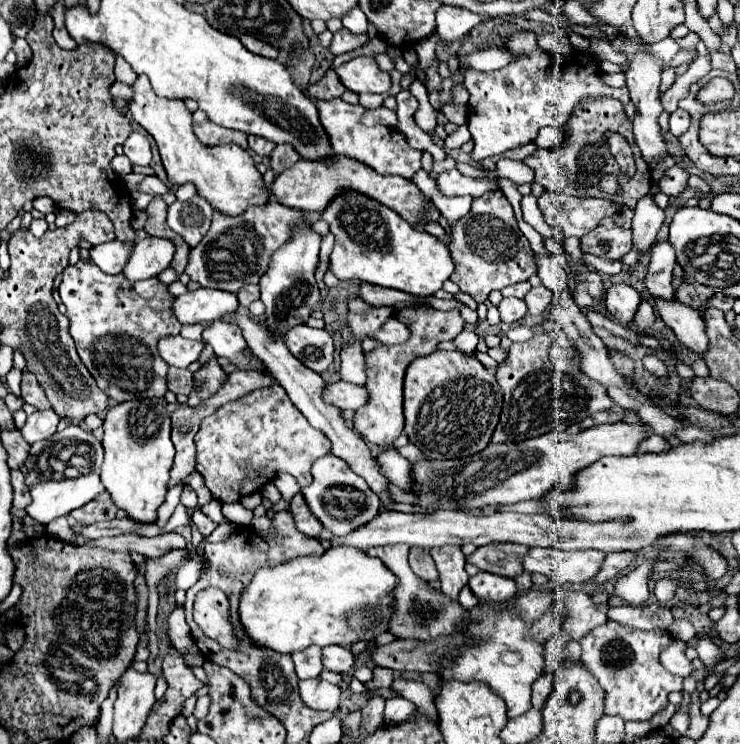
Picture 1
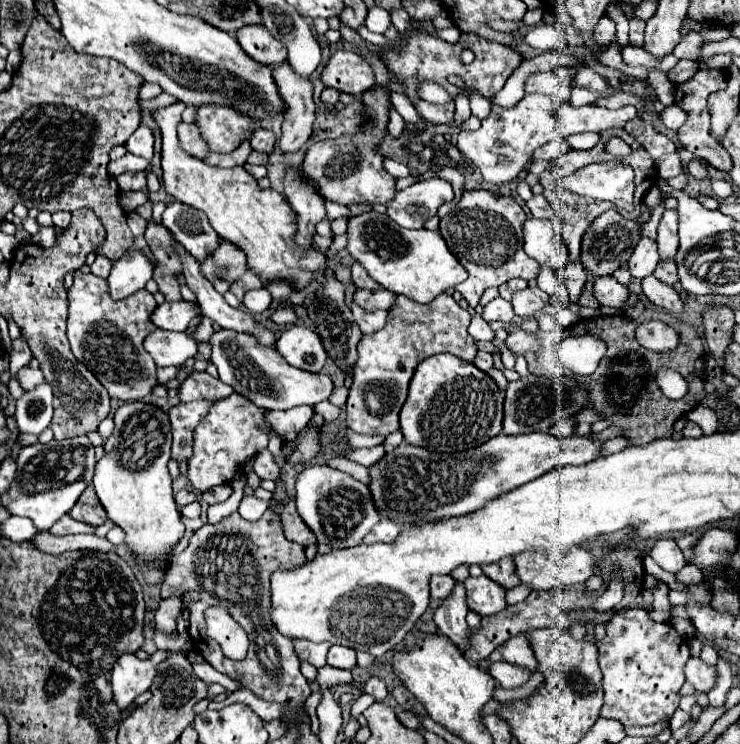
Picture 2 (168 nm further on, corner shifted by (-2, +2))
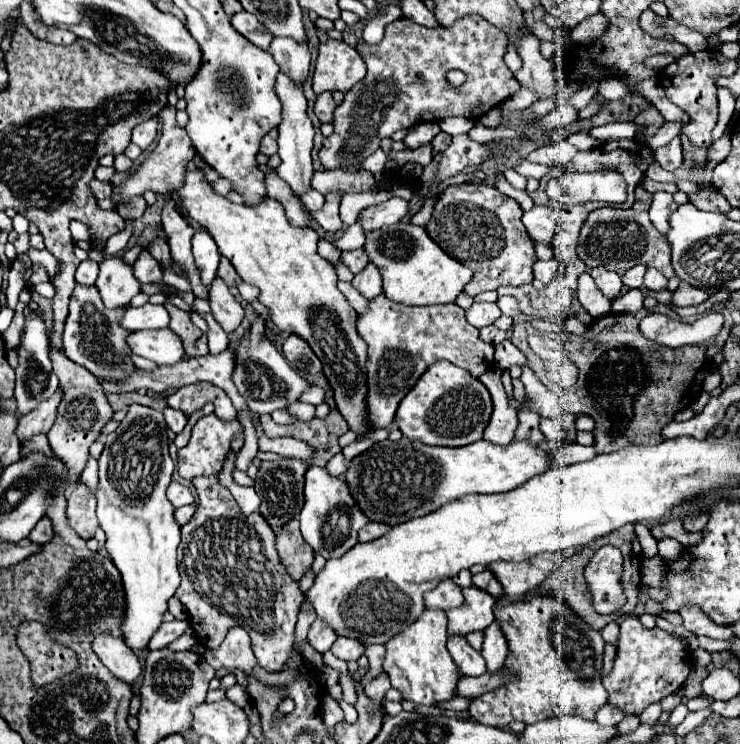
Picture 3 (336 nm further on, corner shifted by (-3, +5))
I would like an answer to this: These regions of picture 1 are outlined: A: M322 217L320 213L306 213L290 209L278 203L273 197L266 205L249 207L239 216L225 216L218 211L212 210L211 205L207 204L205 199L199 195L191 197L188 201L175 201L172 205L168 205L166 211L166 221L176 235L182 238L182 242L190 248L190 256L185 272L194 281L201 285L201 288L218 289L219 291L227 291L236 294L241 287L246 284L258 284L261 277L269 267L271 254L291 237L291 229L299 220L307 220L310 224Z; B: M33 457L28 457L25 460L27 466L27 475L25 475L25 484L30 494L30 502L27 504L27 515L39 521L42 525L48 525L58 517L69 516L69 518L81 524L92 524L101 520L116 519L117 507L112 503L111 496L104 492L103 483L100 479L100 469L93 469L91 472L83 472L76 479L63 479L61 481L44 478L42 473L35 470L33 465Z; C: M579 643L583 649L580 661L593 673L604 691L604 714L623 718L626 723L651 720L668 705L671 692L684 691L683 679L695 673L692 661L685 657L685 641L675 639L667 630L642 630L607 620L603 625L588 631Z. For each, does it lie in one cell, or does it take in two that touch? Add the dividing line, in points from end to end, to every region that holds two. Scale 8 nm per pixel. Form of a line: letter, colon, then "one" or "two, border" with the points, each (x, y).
A: two, border (214, 211), (208, 230), (198, 245), (190, 248)
B: two, border (103, 492), (100, 492), (91, 500), (67, 514)
C: two, border (674, 638), (659, 656), (659, 662), (666, 670), (683, 678)

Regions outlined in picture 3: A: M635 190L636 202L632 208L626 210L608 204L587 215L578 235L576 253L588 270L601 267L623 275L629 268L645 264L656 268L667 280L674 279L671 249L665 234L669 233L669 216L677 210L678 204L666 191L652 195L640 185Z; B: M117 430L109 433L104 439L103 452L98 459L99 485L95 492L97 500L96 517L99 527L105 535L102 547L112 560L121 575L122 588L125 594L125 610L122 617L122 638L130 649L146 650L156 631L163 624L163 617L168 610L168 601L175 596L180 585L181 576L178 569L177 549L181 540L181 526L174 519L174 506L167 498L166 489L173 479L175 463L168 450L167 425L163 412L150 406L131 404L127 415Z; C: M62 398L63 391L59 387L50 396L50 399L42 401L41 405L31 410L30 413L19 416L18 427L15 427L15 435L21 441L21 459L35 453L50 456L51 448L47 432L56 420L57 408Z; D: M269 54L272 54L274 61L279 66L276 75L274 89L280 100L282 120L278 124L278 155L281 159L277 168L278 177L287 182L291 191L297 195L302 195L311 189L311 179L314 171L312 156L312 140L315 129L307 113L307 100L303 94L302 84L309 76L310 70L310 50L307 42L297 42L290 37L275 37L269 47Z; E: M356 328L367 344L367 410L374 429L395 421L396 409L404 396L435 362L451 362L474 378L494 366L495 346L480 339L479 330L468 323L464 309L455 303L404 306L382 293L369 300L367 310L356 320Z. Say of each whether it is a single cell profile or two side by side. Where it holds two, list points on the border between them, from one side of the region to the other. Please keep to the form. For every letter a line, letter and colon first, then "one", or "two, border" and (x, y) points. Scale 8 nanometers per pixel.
A: two, border (653, 195), (648, 210), (649, 221), (664, 235)
B: one
C: two, border (46, 435), (38, 433), (27, 440), (21, 441)
D: two, border (279, 71), (287, 73), (301, 85)
E: one

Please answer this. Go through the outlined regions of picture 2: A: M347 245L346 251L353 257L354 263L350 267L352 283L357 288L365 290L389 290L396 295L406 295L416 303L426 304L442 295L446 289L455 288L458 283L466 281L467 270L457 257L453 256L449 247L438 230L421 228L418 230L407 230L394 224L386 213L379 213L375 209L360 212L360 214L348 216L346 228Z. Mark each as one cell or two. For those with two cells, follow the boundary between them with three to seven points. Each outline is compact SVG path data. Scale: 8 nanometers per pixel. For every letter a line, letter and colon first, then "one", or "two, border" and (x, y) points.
A: two, border (354, 262), (358, 262), (384, 288)

